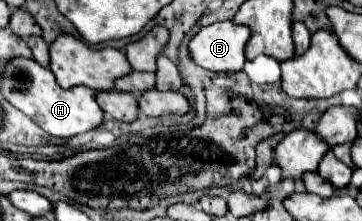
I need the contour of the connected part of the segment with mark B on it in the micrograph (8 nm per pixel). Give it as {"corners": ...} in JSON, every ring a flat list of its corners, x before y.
{"corners":[[221,21,201,27,189,41,191,59,213,73,237,73,245,63,245,45,251,31,233,21]]}

